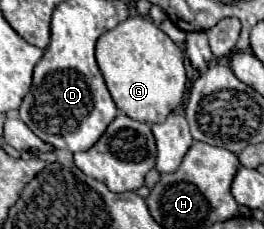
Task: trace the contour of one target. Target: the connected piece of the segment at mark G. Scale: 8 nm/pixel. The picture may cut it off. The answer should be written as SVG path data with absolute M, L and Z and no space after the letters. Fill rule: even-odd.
M147 16L127 18L113 30L107 30L97 40L95 58L115 106L129 118L145 124L161 124L181 104L187 82L183 52Z

